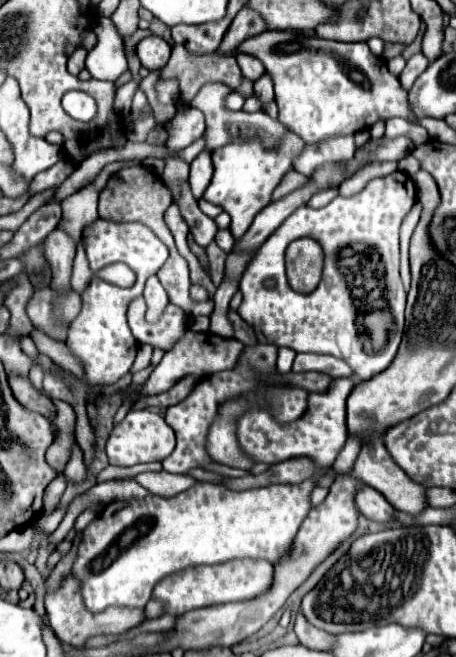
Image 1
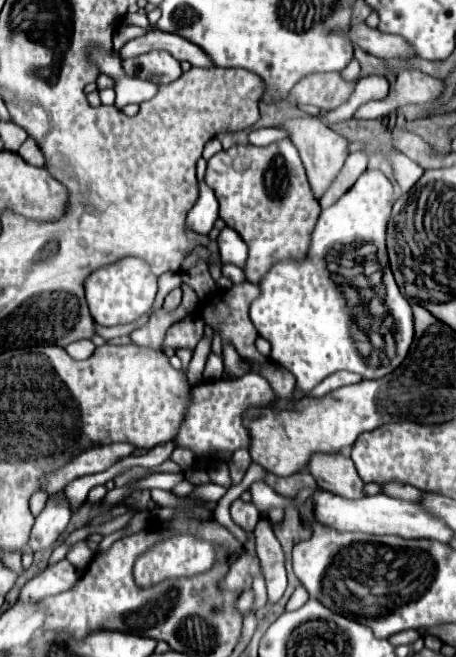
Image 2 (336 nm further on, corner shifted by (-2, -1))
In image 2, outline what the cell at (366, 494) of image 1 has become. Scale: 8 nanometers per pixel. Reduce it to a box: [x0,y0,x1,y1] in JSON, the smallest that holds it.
[306,453,362,499]

